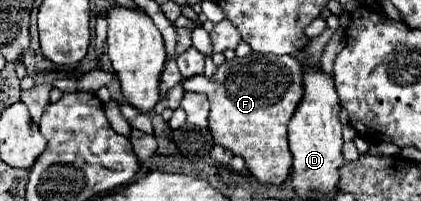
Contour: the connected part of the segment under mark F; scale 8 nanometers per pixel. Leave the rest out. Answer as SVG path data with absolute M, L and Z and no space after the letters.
M249 53L247 57L235 57L231 61L225 61L215 77L207 79L203 75L197 75L193 79L183 81L185 91L203 91L211 101L209 111L209 131L221 147L233 151L233 155L241 155L245 159L247 169L251 175L261 183L273 183L281 185L291 171L291 153L287 145L287 123L291 115L295 113L301 97L303 97L303 65L293 55L261 55L261 53Z

